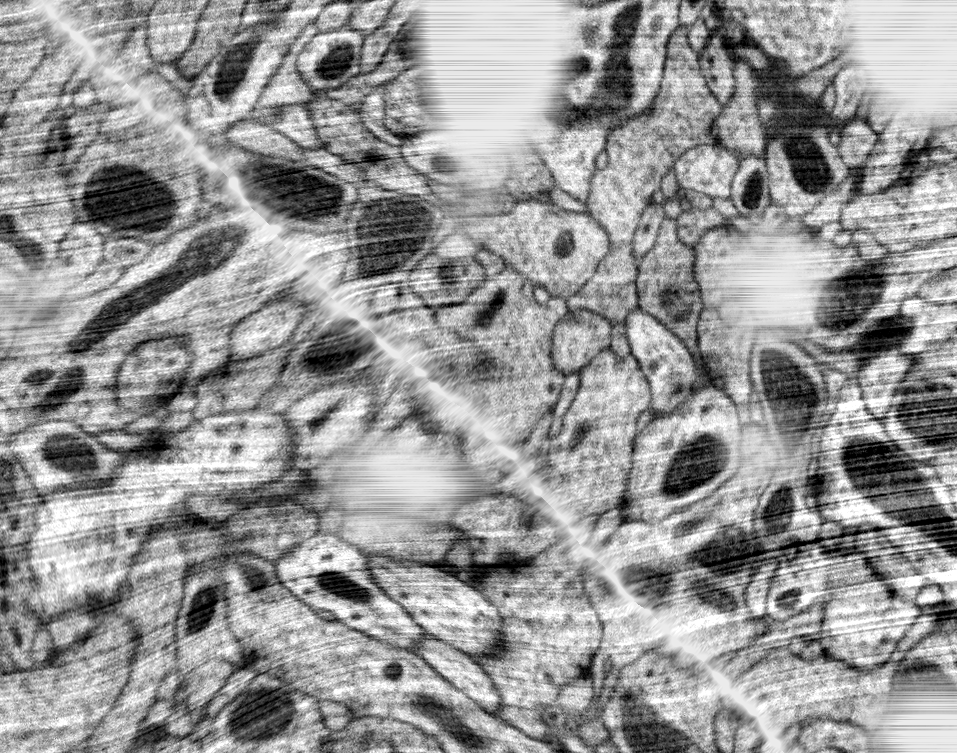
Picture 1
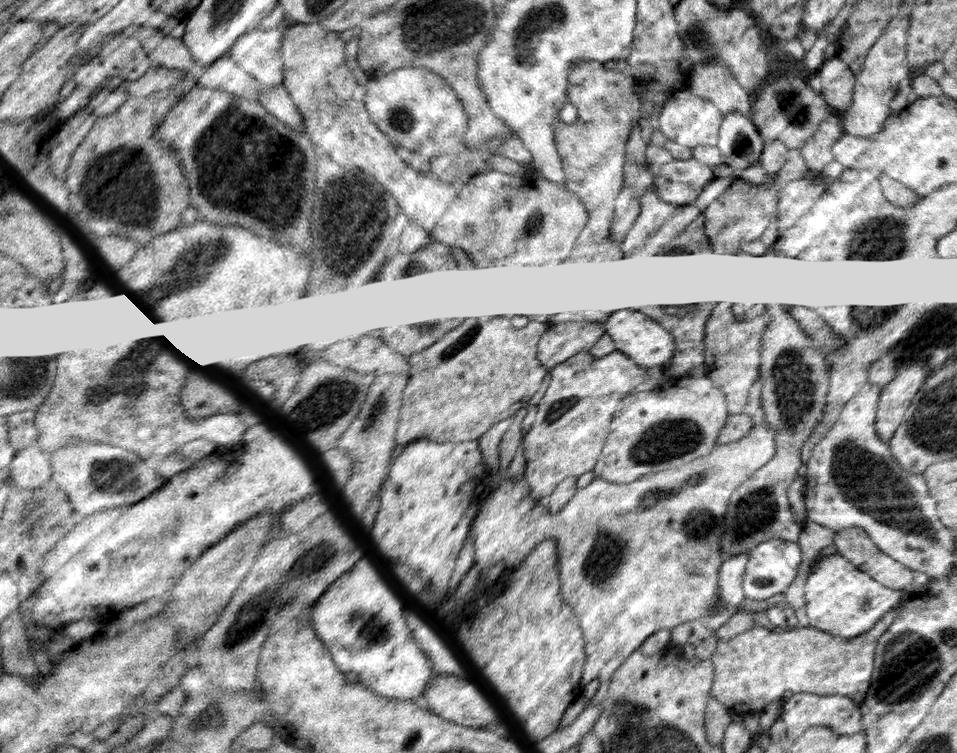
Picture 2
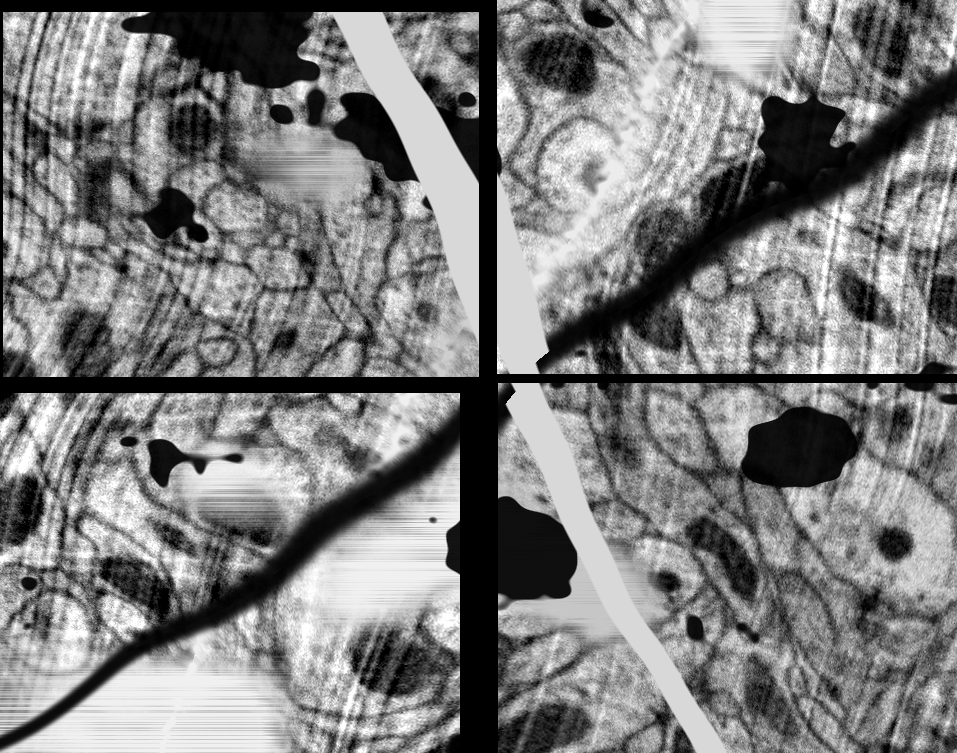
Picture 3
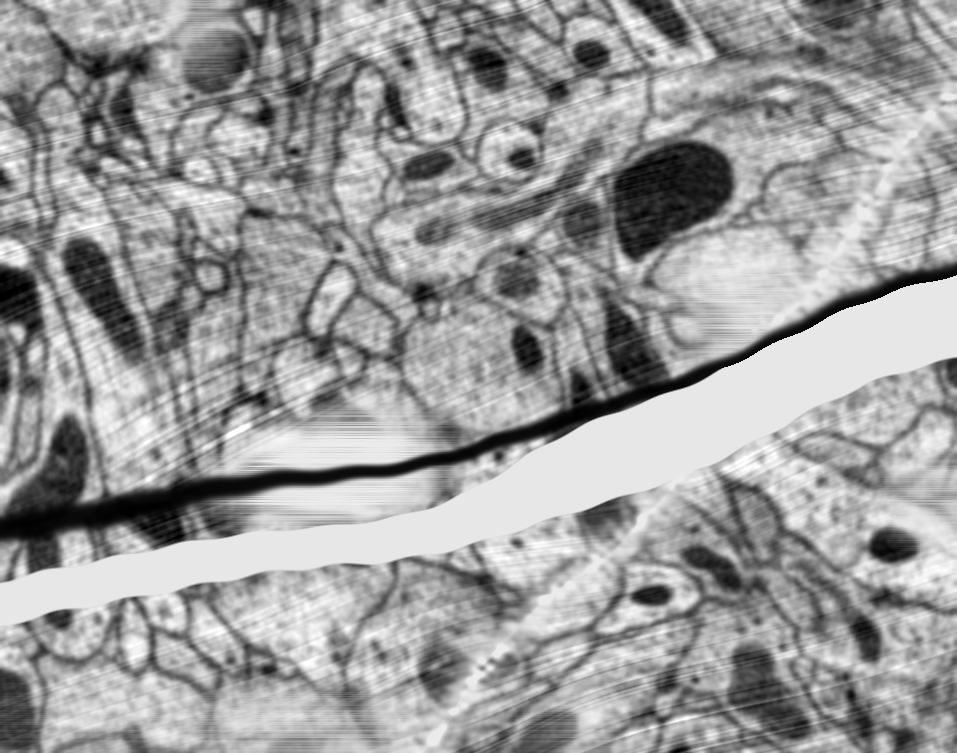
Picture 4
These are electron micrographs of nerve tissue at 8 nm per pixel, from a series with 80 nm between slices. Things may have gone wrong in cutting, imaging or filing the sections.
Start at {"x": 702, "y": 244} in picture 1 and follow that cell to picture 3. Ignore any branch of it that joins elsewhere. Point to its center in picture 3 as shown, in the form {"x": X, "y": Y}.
{"x": 223, "y": 290}

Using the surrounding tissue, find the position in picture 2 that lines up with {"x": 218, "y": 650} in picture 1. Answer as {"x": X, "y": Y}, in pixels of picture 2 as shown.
{"x": 234, "y": 693}

